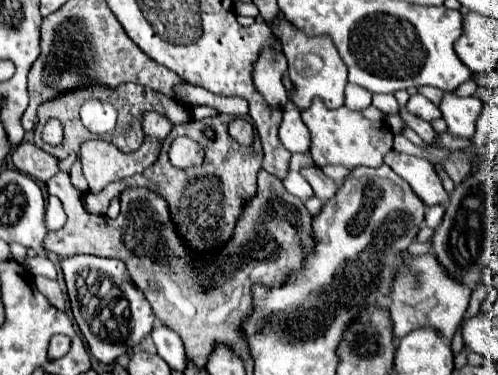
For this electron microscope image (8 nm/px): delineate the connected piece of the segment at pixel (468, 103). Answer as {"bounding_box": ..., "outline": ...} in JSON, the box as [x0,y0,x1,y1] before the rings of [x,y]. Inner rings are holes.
{"bounding_box":[440,92,482,138],"outline":[[[444,92],[440,110],[448,124],[448,132],[454,136],[472,138],[476,130],[476,120],[480,116],[482,100],[478,96],[456,96],[454,92]]]}

